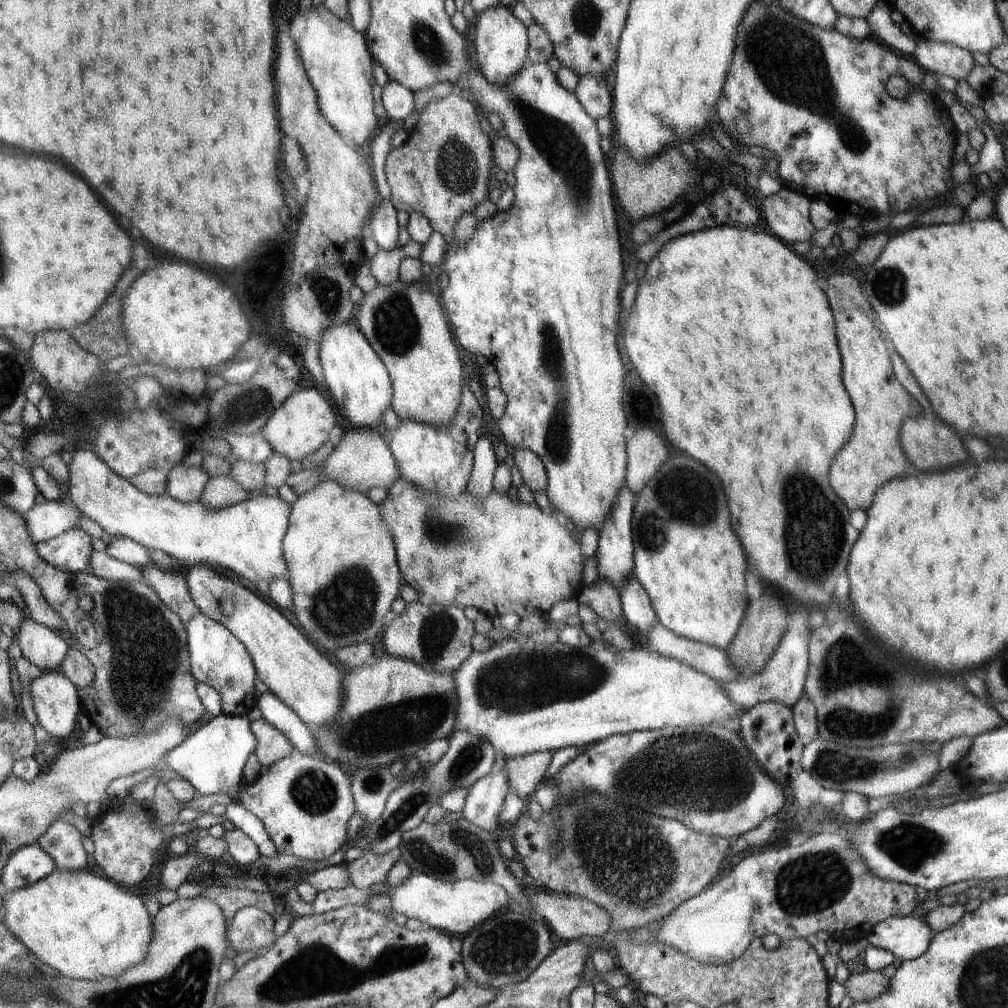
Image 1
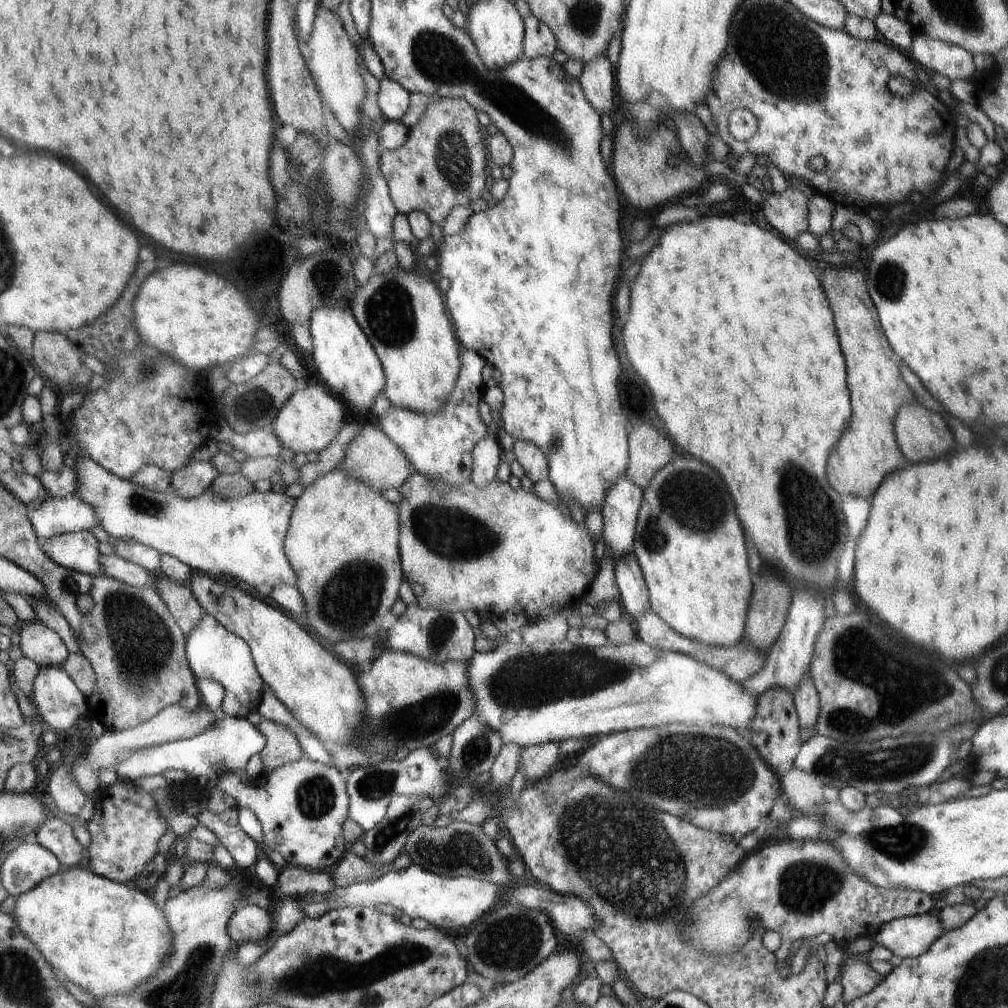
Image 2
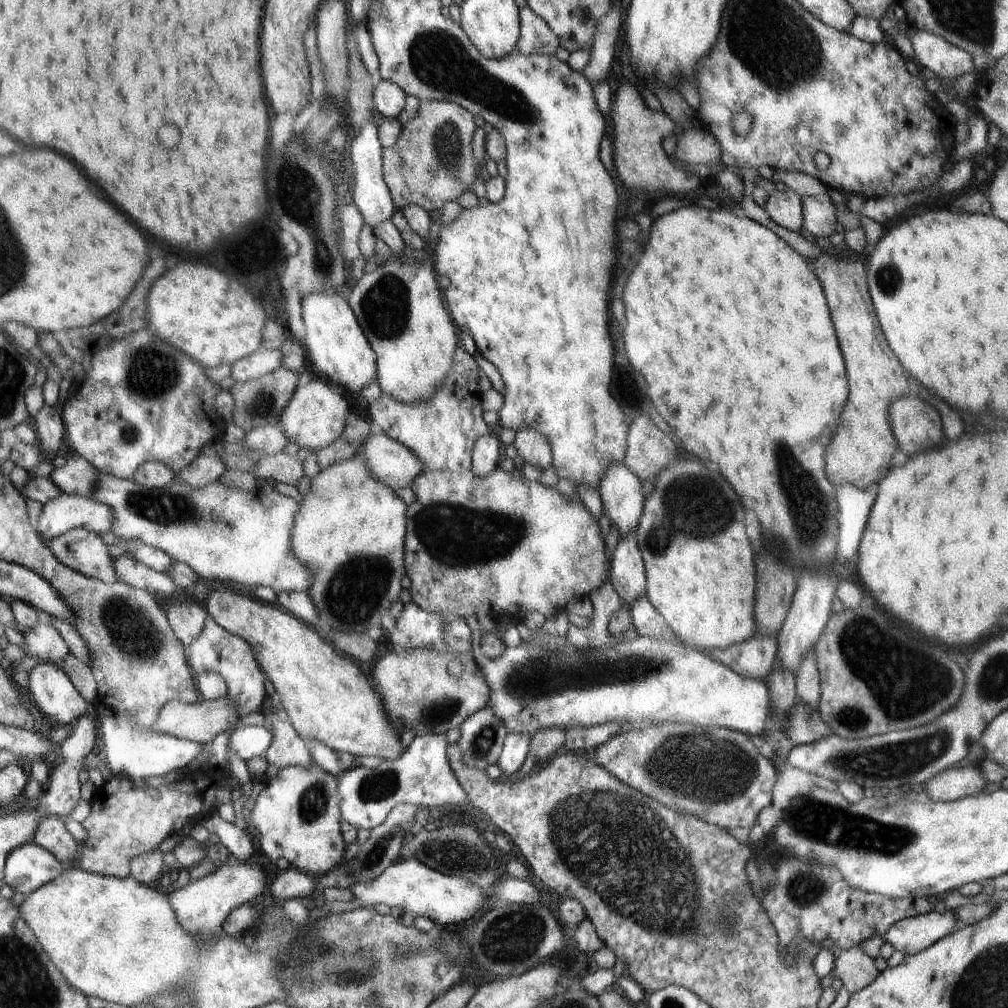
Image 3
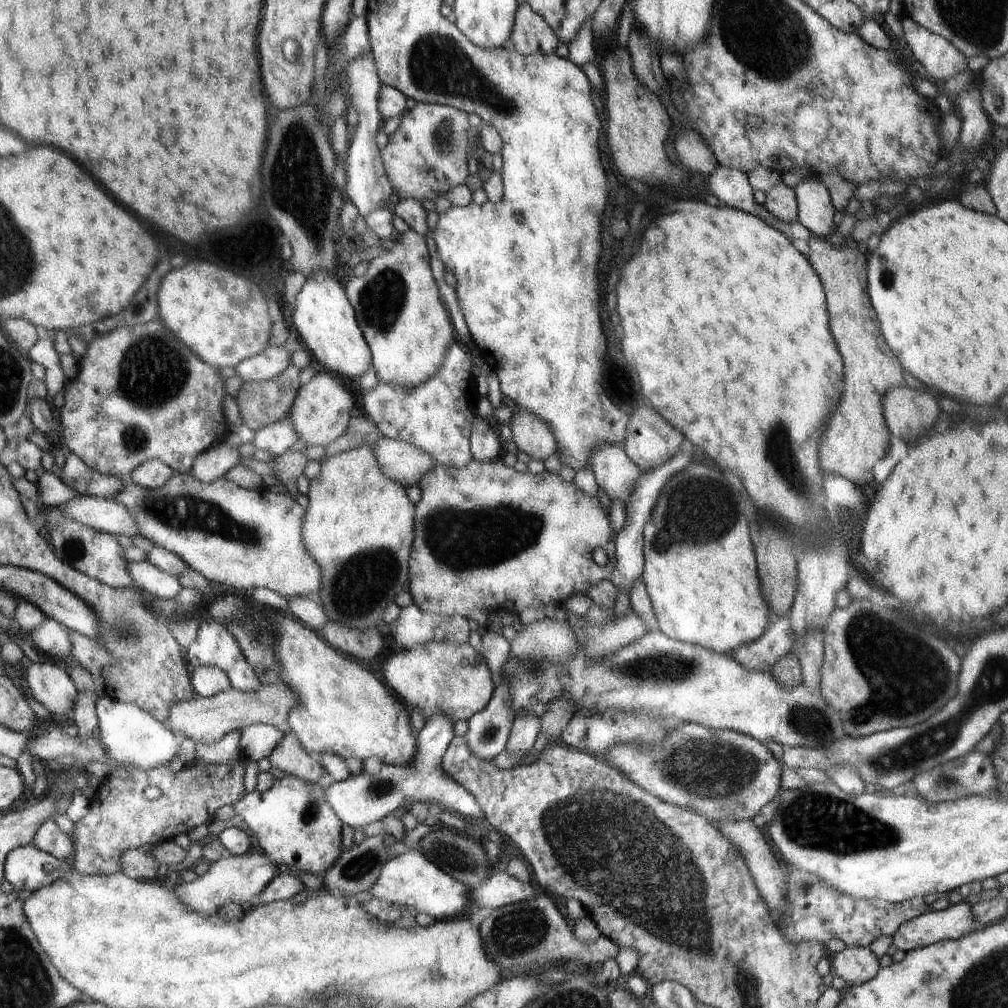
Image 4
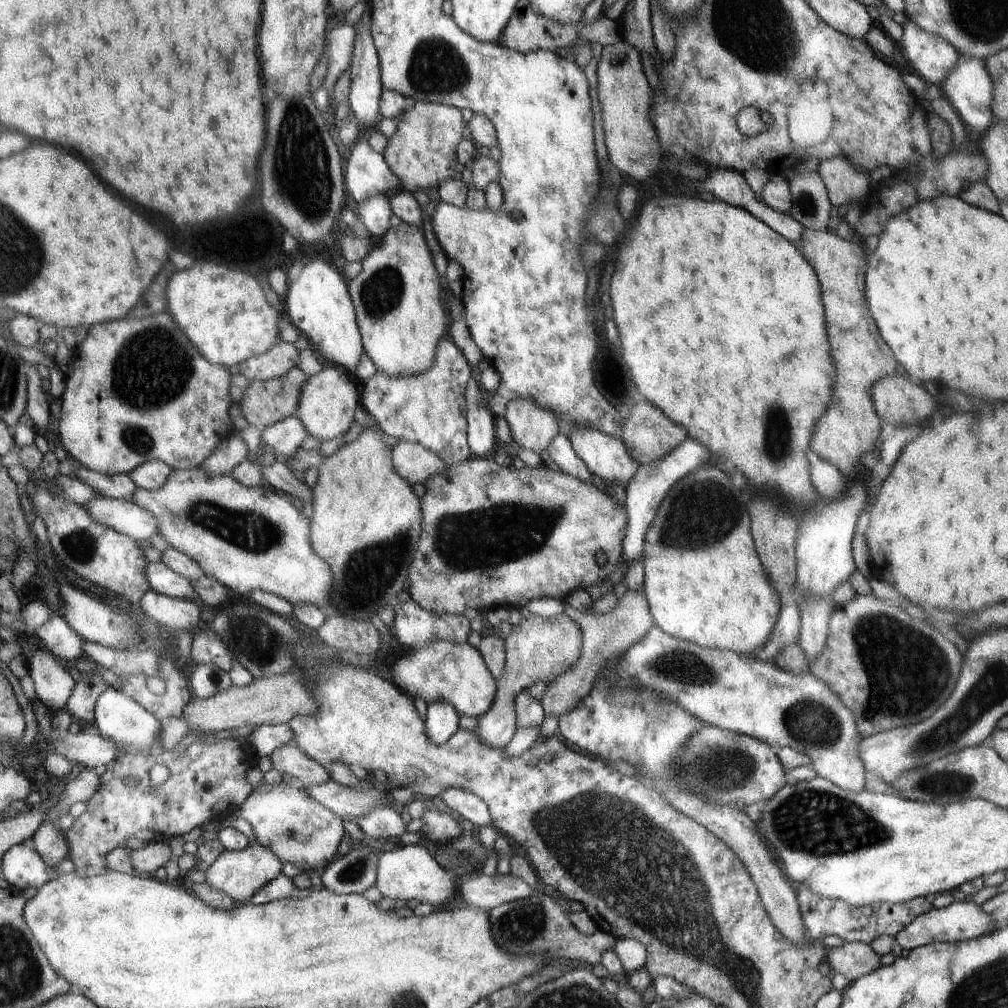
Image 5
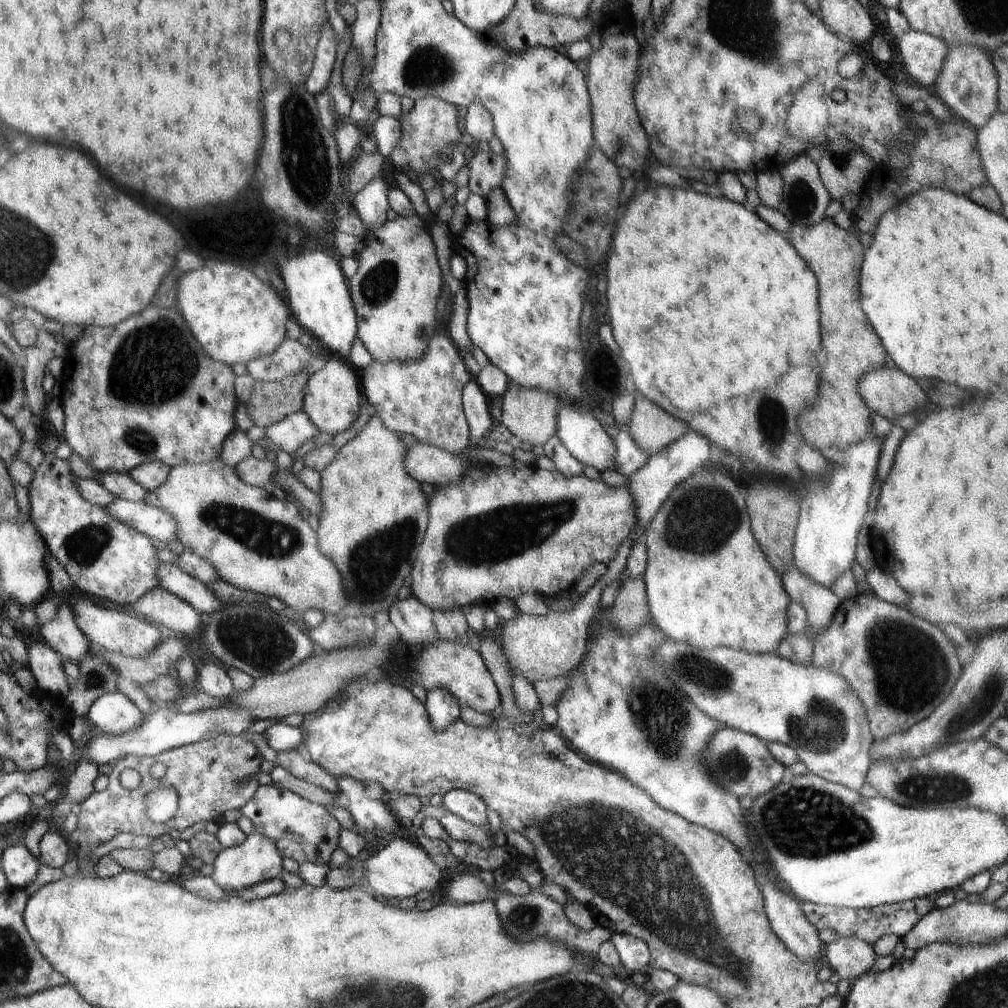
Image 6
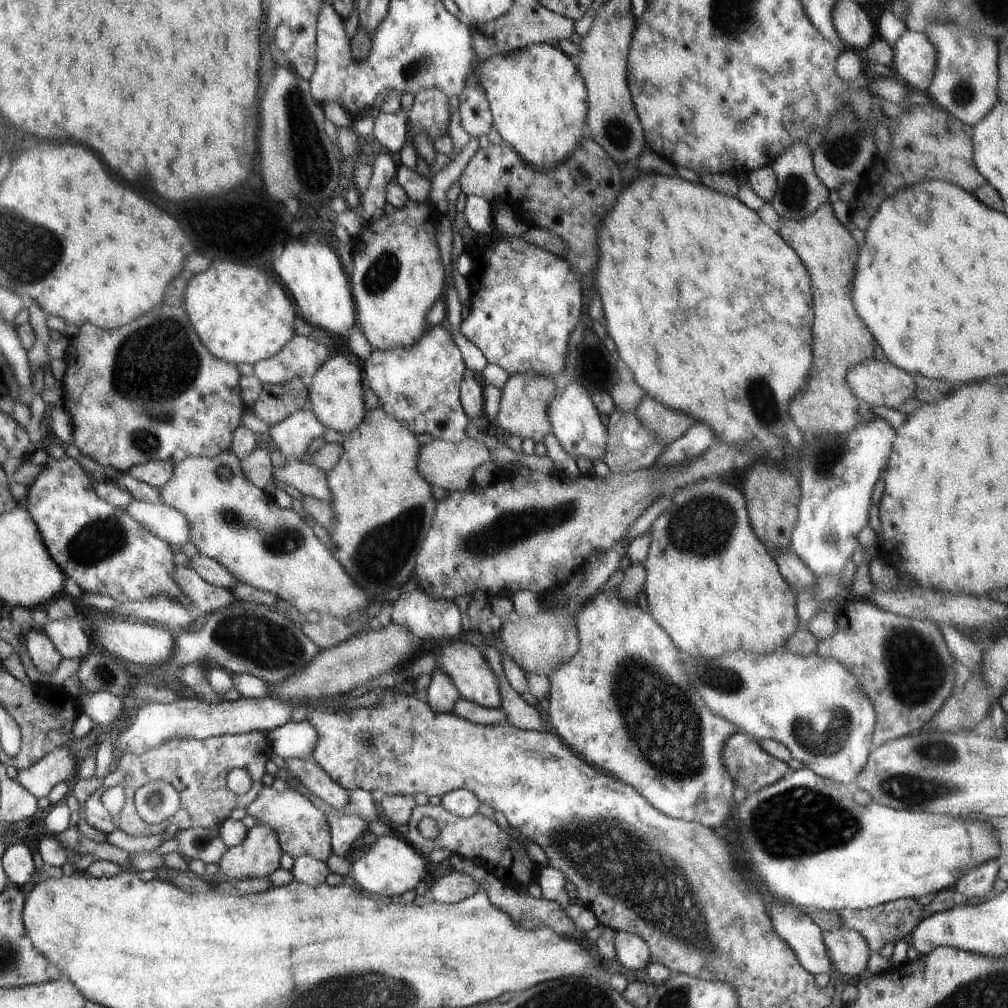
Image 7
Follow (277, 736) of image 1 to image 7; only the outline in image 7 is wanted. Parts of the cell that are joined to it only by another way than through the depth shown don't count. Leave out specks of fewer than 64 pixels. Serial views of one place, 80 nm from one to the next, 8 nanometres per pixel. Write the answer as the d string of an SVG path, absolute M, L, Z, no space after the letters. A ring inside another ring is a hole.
M285 760L288 770L294 778L302 783L310 792L324 800L338 811L344 810L349 804L350 792L332 780L318 764L305 760Z

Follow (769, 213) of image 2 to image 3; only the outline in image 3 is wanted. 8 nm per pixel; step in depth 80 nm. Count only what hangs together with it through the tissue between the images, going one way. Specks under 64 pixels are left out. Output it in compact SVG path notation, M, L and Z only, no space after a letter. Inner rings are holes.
M790 189L774 190L768 196L764 210L770 218L792 232L801 232L802 228L802 202L798 194Z

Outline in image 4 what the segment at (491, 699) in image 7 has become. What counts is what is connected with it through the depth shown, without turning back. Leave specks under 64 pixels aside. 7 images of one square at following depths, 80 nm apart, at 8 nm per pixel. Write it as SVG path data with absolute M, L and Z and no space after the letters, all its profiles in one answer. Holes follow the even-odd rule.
M428 641L422 646L392 654L380 667L386 684L408 712L411 714L416 708L426 721L433 715L444 712L454 722L467 721L488 706L496 687L495 677L492 676L487 662L469 642L466 645L456 645L448 641Z

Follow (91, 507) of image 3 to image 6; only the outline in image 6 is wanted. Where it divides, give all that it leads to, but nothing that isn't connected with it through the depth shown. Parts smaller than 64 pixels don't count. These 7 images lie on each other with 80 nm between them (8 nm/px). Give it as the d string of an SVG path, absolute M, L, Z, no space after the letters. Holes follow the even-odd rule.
M116 499L116 502L105 508L112 518L152 538L152 541L160 540L166 544L178 540L176 518L162 508L154 507L148 502L134 503L125 499Z

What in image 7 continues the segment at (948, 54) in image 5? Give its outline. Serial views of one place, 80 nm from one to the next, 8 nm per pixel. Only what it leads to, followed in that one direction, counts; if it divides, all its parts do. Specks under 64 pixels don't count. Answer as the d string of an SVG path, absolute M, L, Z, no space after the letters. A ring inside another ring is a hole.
M907 29L894 48L896 79L915 91L926 91L934 74L936 50L924 34Z

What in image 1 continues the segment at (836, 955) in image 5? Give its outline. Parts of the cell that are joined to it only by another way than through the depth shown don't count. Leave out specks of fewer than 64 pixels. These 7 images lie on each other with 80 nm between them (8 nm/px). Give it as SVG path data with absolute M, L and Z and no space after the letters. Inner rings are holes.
M878 971L850 973L848 980L844 983L844 988L854 1003L870 1002L886 992L889 980Z

